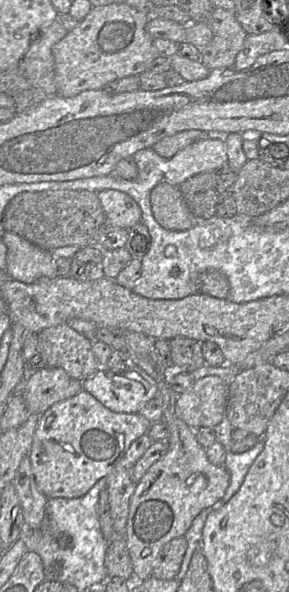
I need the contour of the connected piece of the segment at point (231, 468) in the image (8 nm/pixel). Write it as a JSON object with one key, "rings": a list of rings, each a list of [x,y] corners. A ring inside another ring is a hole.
{"rings":[[[263,436],[259,441],[249,450],[243,453],[232,453],[226,451],[224,457],[224,467],[230,474],[230,484],[225,491],[221,504],[228,502],[242,485],[245,476],[251,467],[256,457],[261,453],[264,448]]]}

